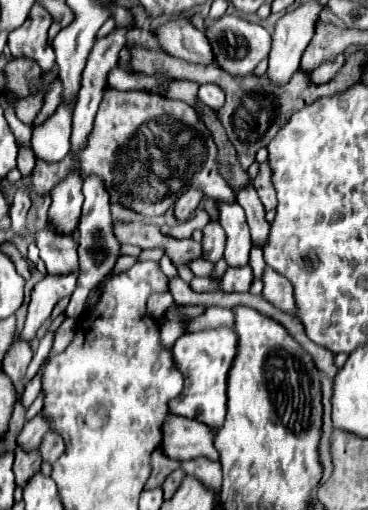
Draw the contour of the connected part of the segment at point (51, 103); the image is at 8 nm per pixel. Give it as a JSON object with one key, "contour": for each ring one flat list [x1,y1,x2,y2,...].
{"contour":[[54,81,48,97,44,99,42,109,38,111,38,115,36,115,36,119,34,119,34,127,36,127,36,125,42,125,48,117,52,117,52,113,56,111,58,105,60,105,60,81]]}

